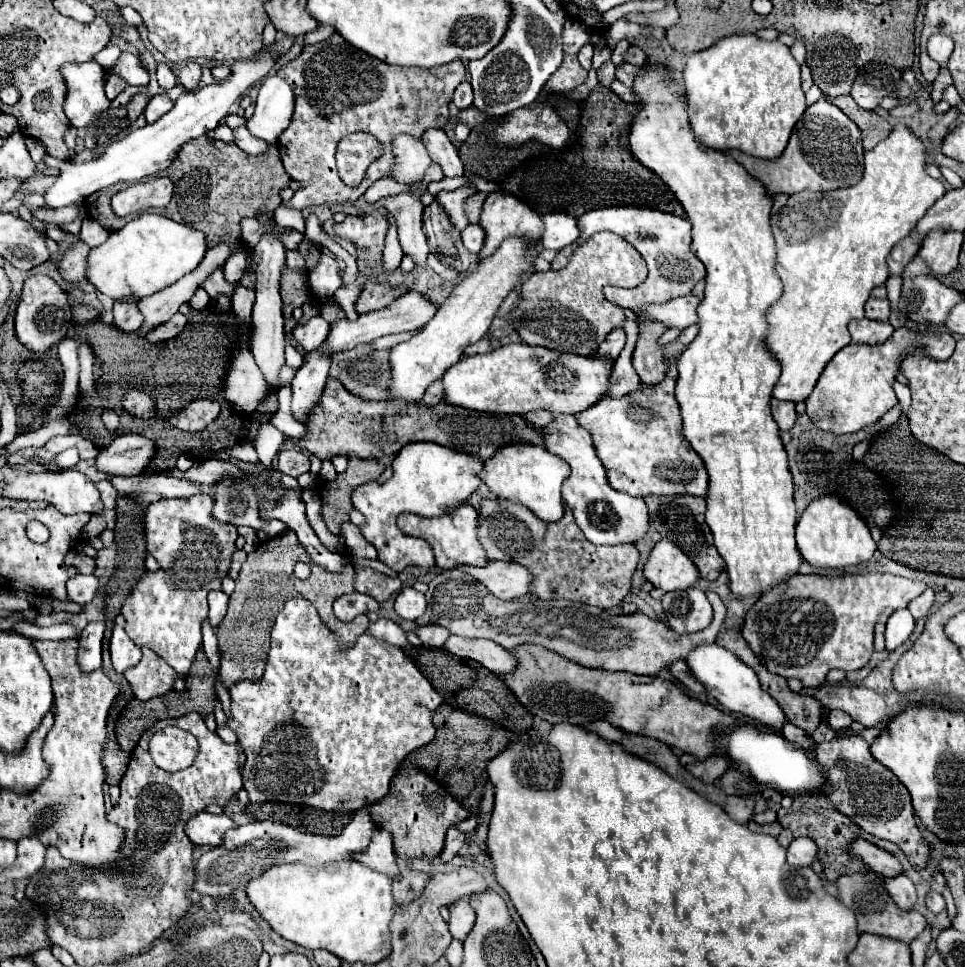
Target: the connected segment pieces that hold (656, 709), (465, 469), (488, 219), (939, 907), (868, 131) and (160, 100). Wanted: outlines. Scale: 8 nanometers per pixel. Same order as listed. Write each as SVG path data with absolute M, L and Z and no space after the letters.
M531 643L517 645L511 653L517 657L517 667L513 673L503 675L505 685L533 717L549 723L587 725L605 719L625 733L659 739L697 759L715 753L715 739L725 727L737 725L733 715L685 695L673 681L663 677L583 667L555 651Z
M415 441L405 445L393 461L393 477L383 483L363 483L351 495L355 509L365 513L367 525L361 529L363 537L371 541L379 553L379 561L383 563L403 563L431 569L435 565L431 545L423 539L405 535L397 527L397 515L403 511L411 511L417 515L443 515L451 511L455 505L465 503L467 497L479 487L479 471L483 469L483 461L477 455L449 449L429 441Z
M491 193L485 201L479 223L487 233L479 257L491 255L509 235L521 235L525 241L535 243L543 233L541 215L509 193Z
M929 891L927 897L925 897L925 905L927 905L929 911L933 911L933 913L937 915L937 913L941 913L941 911L945 909L945 899L943 899L941 893L937 893L937 891Z
M839 95L839 97L829 99L829 101L833 101L835 105L839 105L841 111L847 117L851 117L851 121L857 123L857 127L863 133L863 149L865 151L869 151L873 145L877 145L877 143L881 143L883 139L889 137L891 125L887 123L887 119L885 117L879 117L873 111L861 109L851 95Z
M167 93L155 95L155 97L149 101L149 105L147 105L147 117L145 117L145 119L147 119L149 123L153 123L157 117L165 115L167 111L171 111L171 105L173 105L173 101L169 99Z

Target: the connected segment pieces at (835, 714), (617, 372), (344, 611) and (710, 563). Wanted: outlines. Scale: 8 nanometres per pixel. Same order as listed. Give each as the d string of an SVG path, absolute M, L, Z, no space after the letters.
M829 711L827 715L827 723L831 729L835 731L841 731L841 729L847 729L851 725L851 717L845 713L845 711Z
M623 347L621 355L615 361L615 369L611 375L611 393L609 393L613 397L623 397L627 393L635 393L641 389L639 375L635 373L635 369L631 369L631 353L633 349Z
M349 593L349 595L341 595L333 603L333 609L335 609L335 615L341 621L353 621L361 613L379 611L381 605L371 595L365 595L365 593Z
M683 495L673 499L671 503L663 505L663 509L659 509L659 513L653 519L653 527L659 531L661 537L667 537L669 541L673 541L683 553L689 555L689 559L697 565L701 579L707 581L715 581L719 577L719 573L725 569L725 561L721 559L721 555L717 553L715 545L713 545L713 535L711 529L705 525L705 499L703 497L691 497L691 495Z

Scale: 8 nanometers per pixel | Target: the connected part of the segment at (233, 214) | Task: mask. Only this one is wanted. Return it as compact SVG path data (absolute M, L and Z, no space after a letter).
M205 135L187 141L177 159L166 170L155 176L169 177L173 183L177 183L177 223L193 225L193 229L205 233L207 247L215 247L217 243L229 243L231 253L237 253L245 247L241 239L241 219L243 217L257 217L261 211L269 217L273 215L275 207L281 203L279 191L283 187L289 187L291 179L287 181L287 173L283 169L281 159L277 161L277 145L269 145L265 153L261 155L249 155L243 153L235 143L223 143L223 141L211 141Z

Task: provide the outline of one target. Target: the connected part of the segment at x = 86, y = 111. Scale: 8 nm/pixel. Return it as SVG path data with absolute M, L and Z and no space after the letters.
M65 63L61 75L67 83L67 97L63 103L69 123L77 129L89 127L109 109L105 97L105 71L99 63Z

